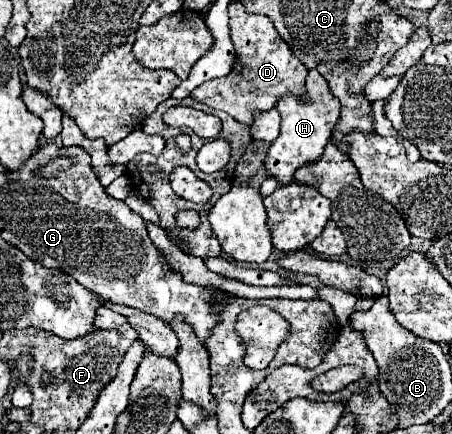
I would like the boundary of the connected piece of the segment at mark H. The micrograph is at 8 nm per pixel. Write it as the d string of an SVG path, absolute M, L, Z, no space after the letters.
M310 70L306 76L306 102L300 102L294 96L284 96L276 108L282 114L282 130L266 154L264 168L272 178L278 180L280 186L286 186L294 182L294 174L298 168L314 164L322 158L324 146L330 142L332 130L340 118L340 102L330 94L328 84L320 76L320 72Z

